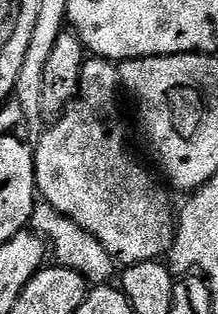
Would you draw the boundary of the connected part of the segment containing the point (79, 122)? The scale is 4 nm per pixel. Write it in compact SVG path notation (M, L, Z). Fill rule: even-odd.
M90 57L81 69L81 83L76 98L65 107L64 114L54 121L57 123L42 138L40 135L36 147L36 172L40 197L51 208L91 232L103 244L103 248L107 248L114 263L126 267L164 259L173 249L179 222L175 217L175 206L173 210L173 202L169 199L170 191L157 183L158 175L153 175L129 147L129 134L125 131L121 106L117 103L117 90L121 89L118 67L108 58Z

